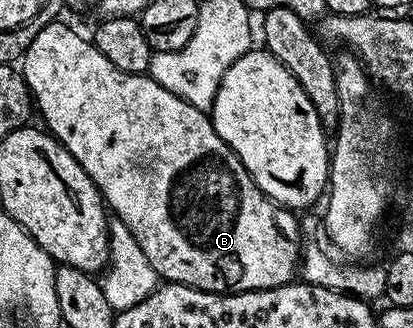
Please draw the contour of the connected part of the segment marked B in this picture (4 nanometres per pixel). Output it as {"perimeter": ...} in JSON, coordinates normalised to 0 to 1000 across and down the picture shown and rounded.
{"perimeter":[[[136,67],[109,79],[109,91],[99,91],[90,116],[80,116],[70,152],[51,186],[51,229],[65,253],[65,277],[80,296],[92,351],[94,341],[104,351],[102,375],[111,399],[121,402],[143,436],[155,439],[167,470],[177,470],[177,482],[186,482],[186,494],[211,521],[220,552],[240,570],[240,591],[249,601],[257,631],[274,649],[276,668],[312,689],[322,726],[332,726],[332,750],[341,750],[351,787],[361,787],[361,811],[370,811],[370,823],[380,823],[380,835],[397,857],[484,878],[499,890],[610,890],[707,863],[729,805],[726,662],[707,637],[688,634],[651,607],[620,567],[598,524],[598,509],[581,494],[579,466],[564,460],[525,409],[508,351],[494,332],[429,299],[429,287],[400,274],[400,262],[368,244],[363,229],[283,213],[274,189],[264,189],[264,177],[254,177],[254,165],[245,165],[245,152],[235,152],[213,113],[208,122],[206,113],[189,110],[167,76],[153,70]]]}

